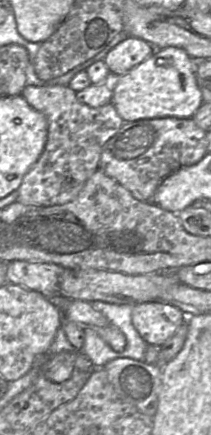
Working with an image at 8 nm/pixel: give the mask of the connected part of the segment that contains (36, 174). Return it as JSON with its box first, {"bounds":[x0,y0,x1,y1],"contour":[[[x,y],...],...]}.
{"bounds":[17,85,124,207],"contour":[[[26,85],[21,95],[34,110],[45,116],[48,135],[41,156],[21,182],[17,202],[38,207],[66,204],[77,197],[86,181],[99,169],[104,145],[124,121],[112,102],[90,107],[79,102],[76,92],[68,85]]]}

